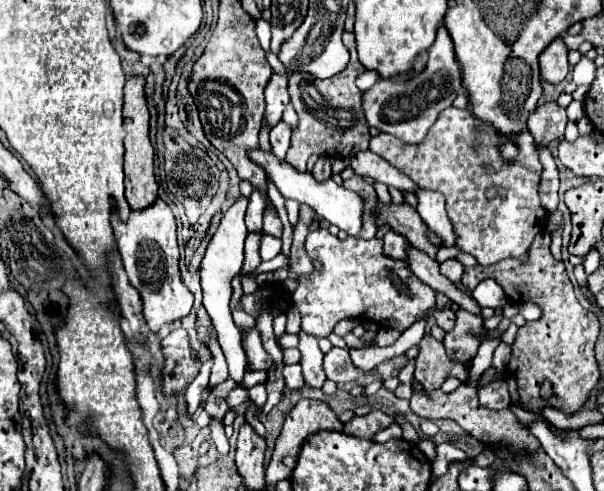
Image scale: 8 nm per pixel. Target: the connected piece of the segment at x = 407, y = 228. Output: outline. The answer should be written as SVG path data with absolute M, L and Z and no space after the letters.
M379 203L379 221L377 221L377 225L383 225L383 221L389 223L393 231L405 235L415 249L427 253L433 259L437 257L439 245L429 241L425 221L419 217L419 213L411 205L407 205L407 203L403 203L403 205L395 205L395 203L381 205Z

